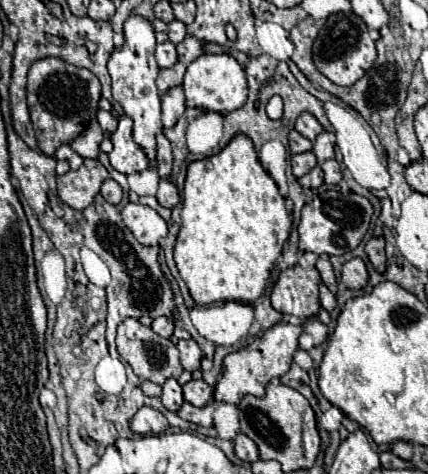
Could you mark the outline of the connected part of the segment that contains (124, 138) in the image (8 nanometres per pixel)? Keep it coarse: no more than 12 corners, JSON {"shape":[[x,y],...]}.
{"shape":[[118,117],[110,165],[124,175],[148,169],[132,139],[130,117]]}

